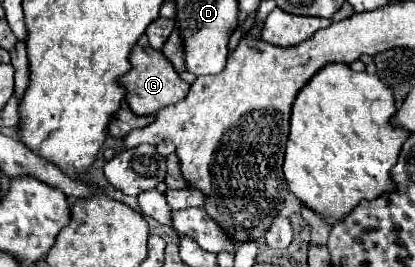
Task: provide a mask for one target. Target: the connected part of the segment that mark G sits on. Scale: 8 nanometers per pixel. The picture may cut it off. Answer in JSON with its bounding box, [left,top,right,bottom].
[119,45,189,115]

